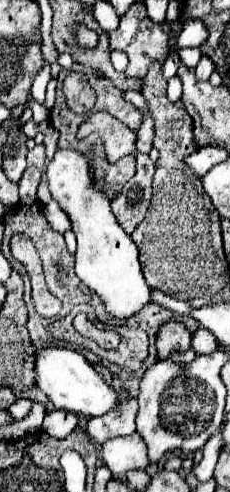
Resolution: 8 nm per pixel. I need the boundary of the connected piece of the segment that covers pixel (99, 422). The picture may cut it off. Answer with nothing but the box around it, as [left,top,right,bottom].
[84,400,138,444]

